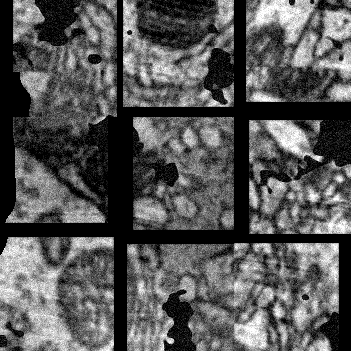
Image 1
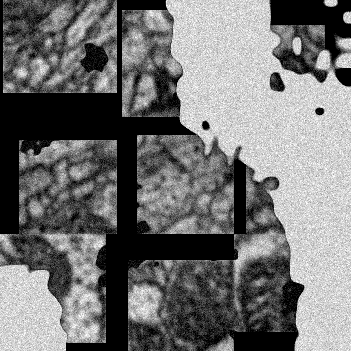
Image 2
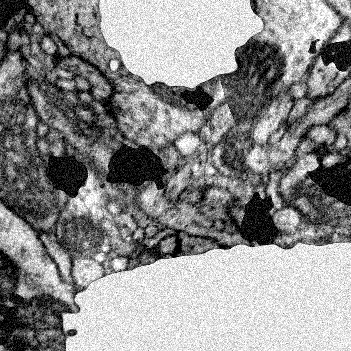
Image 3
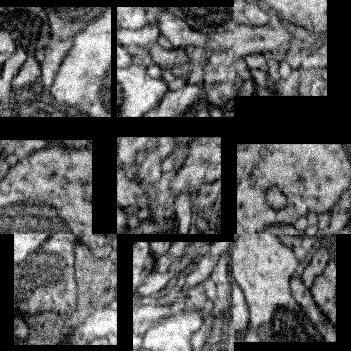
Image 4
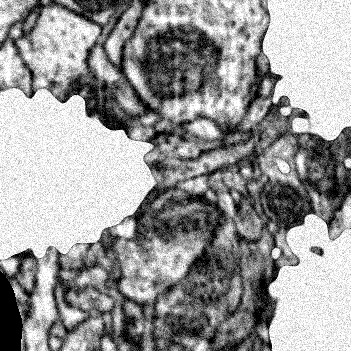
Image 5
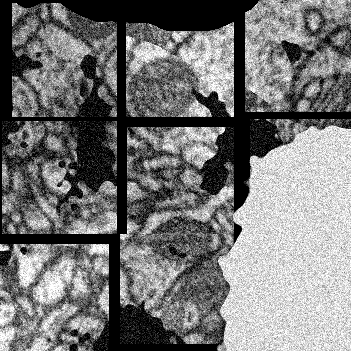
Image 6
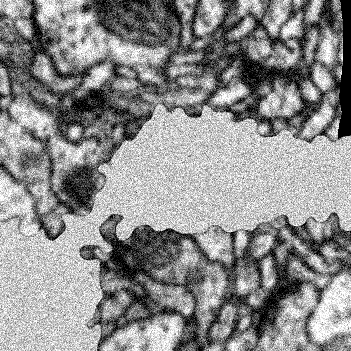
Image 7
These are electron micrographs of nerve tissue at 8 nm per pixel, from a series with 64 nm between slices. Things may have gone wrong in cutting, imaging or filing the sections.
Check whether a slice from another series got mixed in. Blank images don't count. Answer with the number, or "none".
none

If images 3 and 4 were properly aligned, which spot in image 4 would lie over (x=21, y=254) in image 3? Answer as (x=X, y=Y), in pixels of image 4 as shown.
(x=93, y=62)

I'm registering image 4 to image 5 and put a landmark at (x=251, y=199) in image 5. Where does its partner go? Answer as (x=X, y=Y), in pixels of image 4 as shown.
(x=301, y=80)

